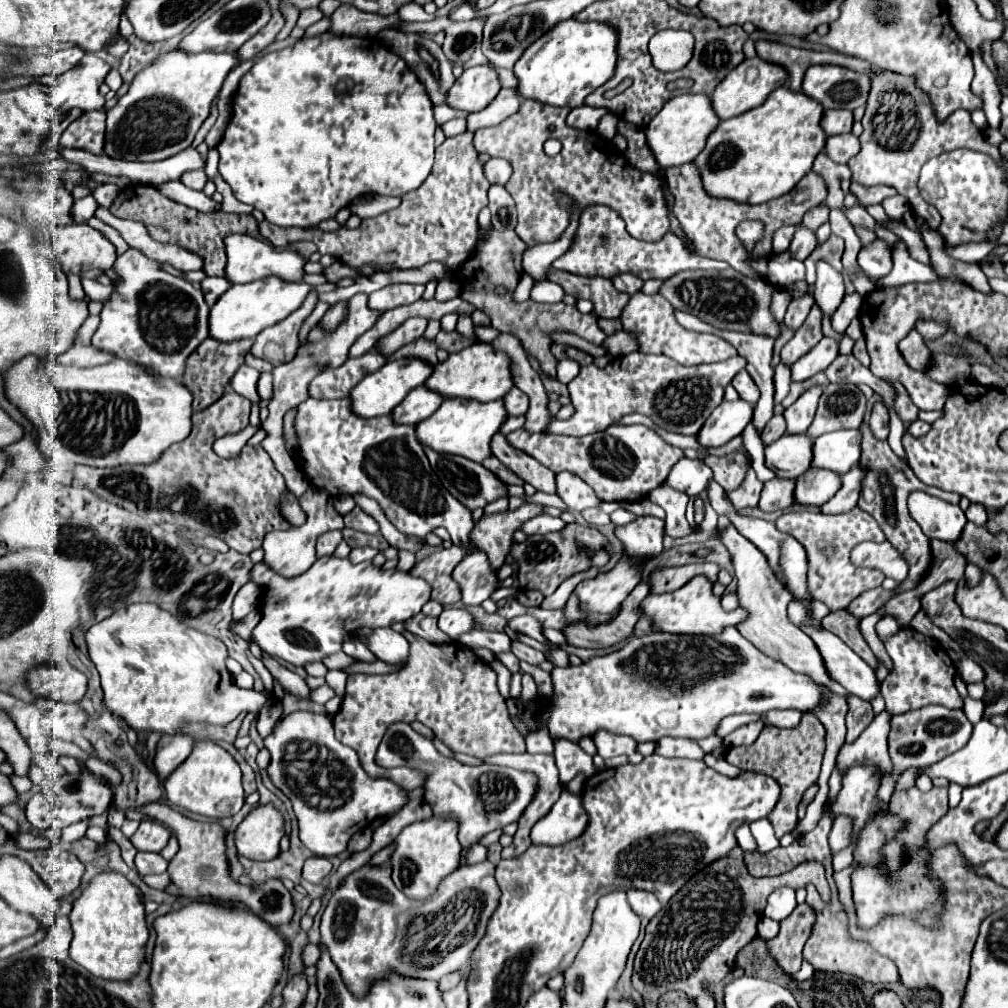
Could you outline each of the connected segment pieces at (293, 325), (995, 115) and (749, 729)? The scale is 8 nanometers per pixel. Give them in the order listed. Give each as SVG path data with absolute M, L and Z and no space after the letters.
M311 292L305 298L303 306L299 306L299 310L289 314L283 322L277 322L275 326L271 326L271 330L263 330L263 334L259 334L255 338L251 352L259 358L265 358L273 366L291 362L295 358L297 346L299 346L297 332L299 332L303 320L313 312L315 304L317 304L317 294Z
M973 58L973 64L975 64L975 78L973 78L973 84L971 84L971 90L975 96L979 96L983 100L983 110L985 110L985 116L987 116L987 122L991 128L999 128L999 122L1001 122L1001 112L999 112L999 104L1001 104L1001 90L995 82L995 78L991 74L985 74L985 72L991 72L989 66L981 60L981 58Z
M757 720L757 722L749 722L745 726L739 726L737 730L733 730L729 736L725 736L725 746L749 746L761 732L763 728L763 722Z

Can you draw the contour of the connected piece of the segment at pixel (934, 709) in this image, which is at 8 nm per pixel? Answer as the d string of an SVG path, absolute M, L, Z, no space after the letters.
M925 706L919 710L903 712L891 716L891 730L889 730L889 756L895 766L895 774L883 782L883 788L879 790L879 800L889 802L893 794L893 780L897 774L907 770L909 766L931 766L939 760L943 760L947 754L963 748L967 740L971 738L971 722L967 720L963 710L951 710L945 706Z

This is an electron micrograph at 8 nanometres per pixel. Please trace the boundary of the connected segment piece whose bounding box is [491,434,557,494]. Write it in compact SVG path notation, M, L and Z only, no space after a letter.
M495 434L491 440L491 450L493 454L517 476L521 476L525 482L533 484L537 490L547 492L547 494L557 494L557 482L555 482L555 472L545 468L541 462L535 458L527 456L523 450L515 450L503 434Z

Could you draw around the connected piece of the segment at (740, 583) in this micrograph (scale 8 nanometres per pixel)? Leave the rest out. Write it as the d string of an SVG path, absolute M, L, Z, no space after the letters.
M727 526L721 532L721 538L733 558L733 570L735 570L735 578L737 578L737 600L739 600L739 608L743 608L747 612L747 618L743 622L737 624L737 630L749 638L763 654L783 662L787 668L791 668L793 672L803 672L807 676L811 676L815 682L825 684L829 690L837 692L839 696L843 696L849 704L849 712L847 712L847 742L853 742L873 720L873 710L871 704L849 694L843 686L839 686L839 682L835 682L825 668L823 656L819 652L819 648L815 646L815 642L797 626L793 626L789 622L787 616L787 607L789 602L795 602L797 598L791 594L791 590L787 590L787 586L783 586L775 572L771 570L765 554L759 552L759 548L755 548L753 542L749 542L747 538L741 538L741 534L737 530L731 530L731 526Z

